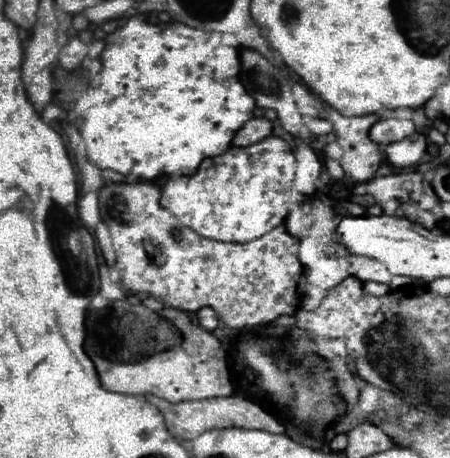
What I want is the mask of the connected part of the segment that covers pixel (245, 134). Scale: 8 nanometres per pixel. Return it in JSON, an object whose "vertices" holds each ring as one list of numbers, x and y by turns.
{"vertices":[[251,117,239,127,239,133,235,133,235,137,231,141,231,147,241,147,241,145,247,147,255,141,265,139,269,133,271,133,271,123,267,119]]}

